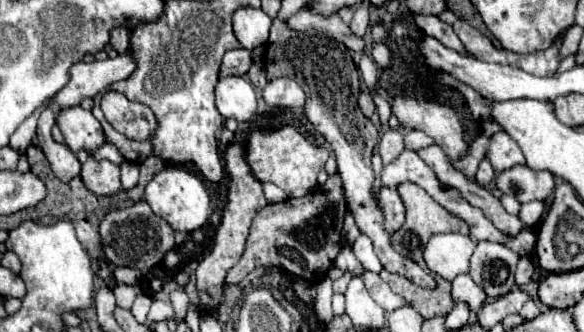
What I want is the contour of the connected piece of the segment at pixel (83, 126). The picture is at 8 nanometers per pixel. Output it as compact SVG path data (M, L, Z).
M67 107L57 115L57 125L65 137L67 147L77 153L79 149L93 151L105 143L103 129L91 111L83 107Z

